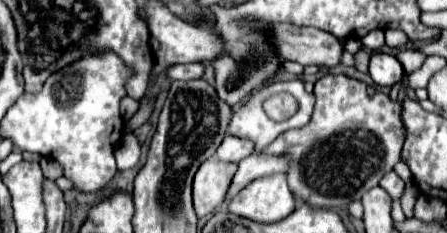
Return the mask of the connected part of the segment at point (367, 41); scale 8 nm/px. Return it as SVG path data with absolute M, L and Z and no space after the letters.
M371 31L371 33L367 33L361 41L363 41L365 47L377 51L377 49L381 49L381 47L385 45L385 35L383 35L383 31Z

